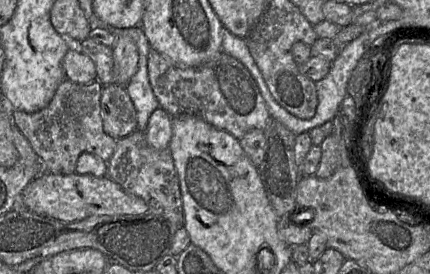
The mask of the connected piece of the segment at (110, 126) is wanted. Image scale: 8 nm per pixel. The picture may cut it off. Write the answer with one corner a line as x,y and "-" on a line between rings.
104,85
100,101
102,126
106,134
118,140
136,130
136,109
124,86

